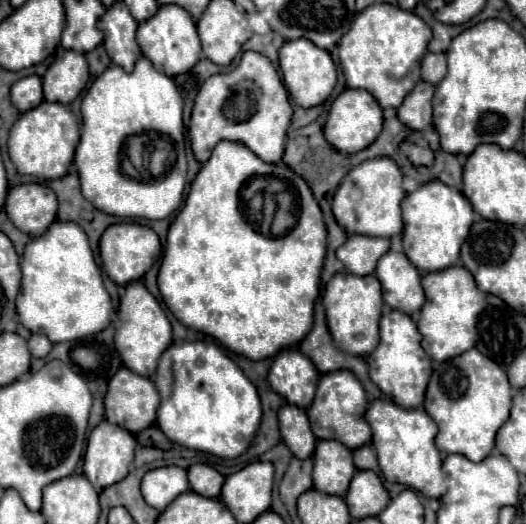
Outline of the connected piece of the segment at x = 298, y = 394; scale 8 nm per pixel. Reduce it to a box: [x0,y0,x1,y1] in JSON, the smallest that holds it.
[269,349,319,409]

